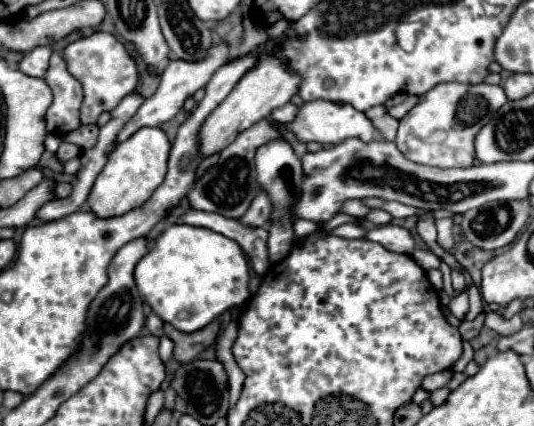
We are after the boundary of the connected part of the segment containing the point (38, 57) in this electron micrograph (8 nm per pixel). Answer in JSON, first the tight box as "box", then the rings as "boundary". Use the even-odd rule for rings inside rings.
{"box":[18,46,52,78],"boundary":[[[50,46],[34,48],[32,52],[24,54],[24,58],[22,58],[20,66],[18,66],[20,72],[24,72],[26,76],[32,76],[32,78],[44,78],[46,70],[48,70],[50,54],[52,54],[52,48]]]}

